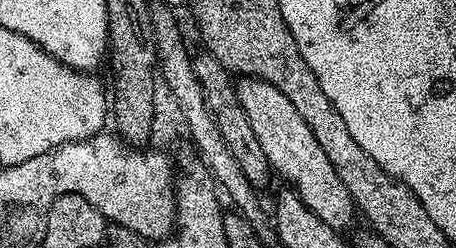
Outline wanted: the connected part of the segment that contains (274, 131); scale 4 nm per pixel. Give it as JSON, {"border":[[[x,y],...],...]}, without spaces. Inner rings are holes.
{"border":[[[241,77],[235,85],[237,97],[241,100],[243,111],[247,111],[247,119],[251,123],[251,131],[255,131],[255,139],[259,139],[259,147],[263,147],[263,155],[267,155],[269,167],[278,178],[286,177],[294,193],[308,209],[315,211],[327,227],[338,231],[345,228],[355,218],[355,206],[347,187],[343,187],[343,179],[335,175],[335,167],[331,167],[331,159],[323,155],[323,147],[307,127],[307,119],[295,111],[291,99],[279,91],[279,87],[271,87],[271,83],[261,81],[257,77]]]}

